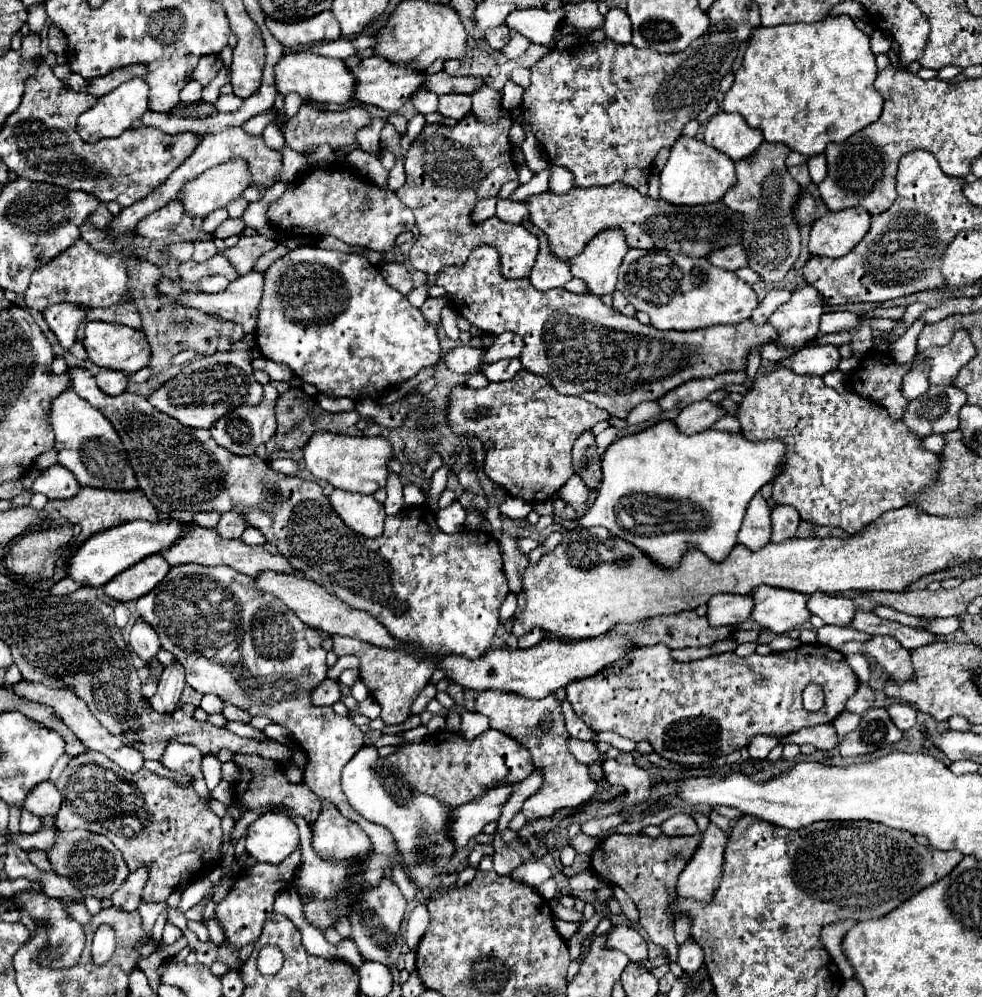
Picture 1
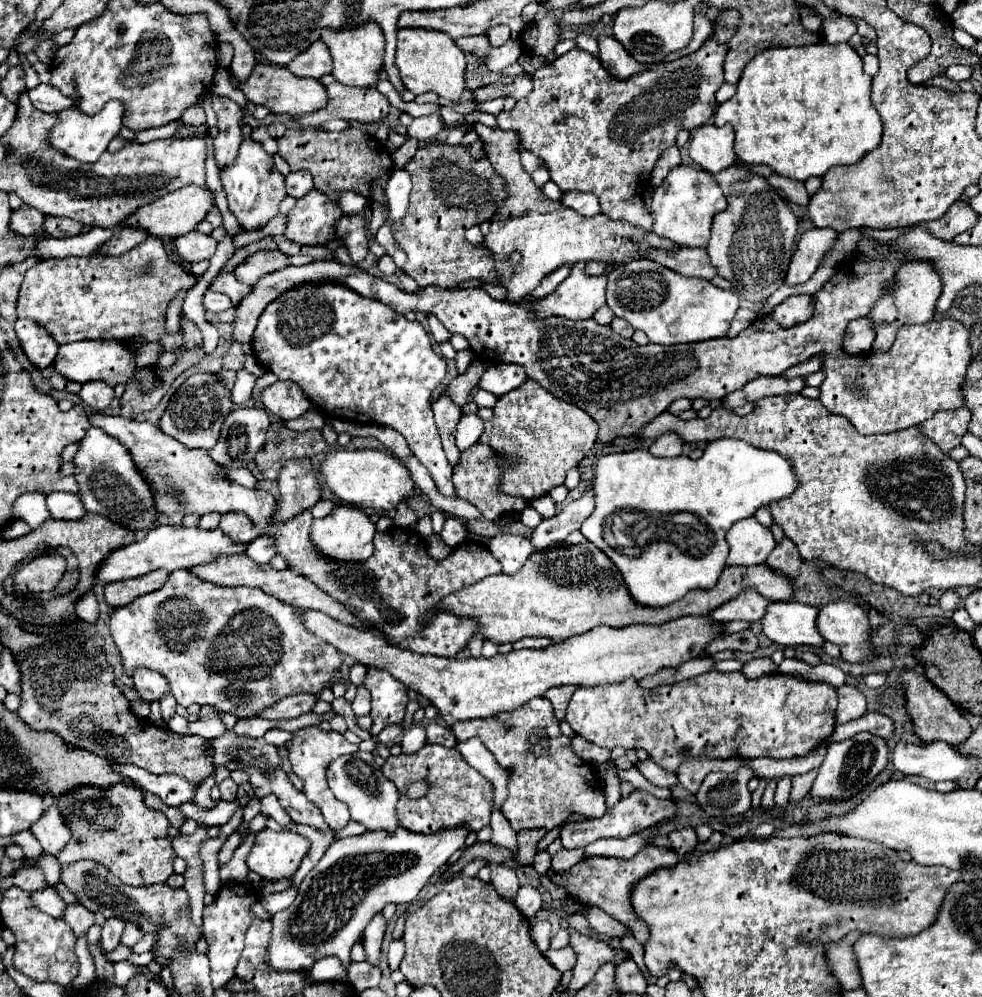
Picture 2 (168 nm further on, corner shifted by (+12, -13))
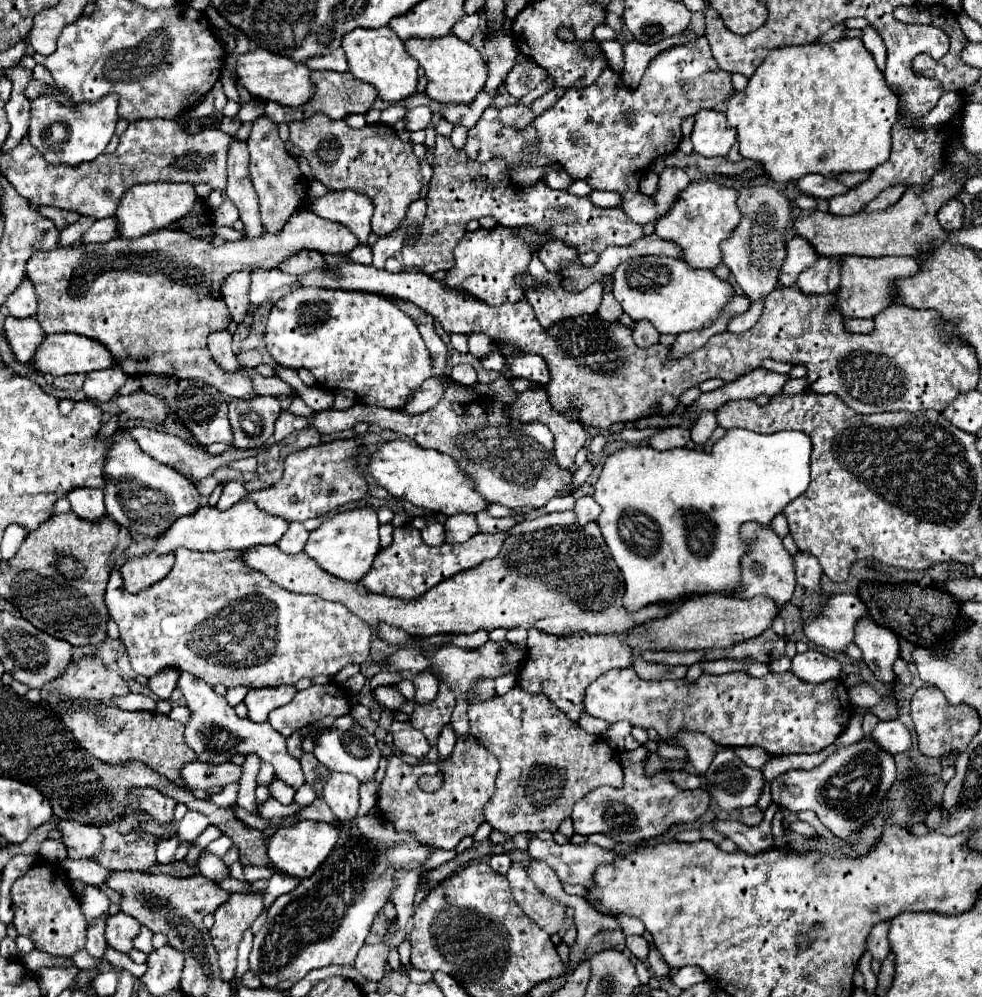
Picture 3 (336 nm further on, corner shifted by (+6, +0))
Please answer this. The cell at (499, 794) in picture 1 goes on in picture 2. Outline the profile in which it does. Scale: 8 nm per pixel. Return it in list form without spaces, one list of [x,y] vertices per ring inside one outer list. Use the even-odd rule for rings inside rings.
[[[404,827],[396,831],[366,831],[358,837],[338,839],[330,845],[318,865],[302,881],[294,903],[272,915],[272,939],[268,941],[268,965],[276,971],[310,971],[316,961],[322,957],[338,957],[344,967],[340,981],[348,981],[348,967],[352,963],[350,949],[356,941],[362,939],[366,925],[376,913],[380,913],[388,903],[402,905],[416,901],[422,887],[428,883],[432,873],[436,873],[454,851],[458,851],[468,835],[468,827],[456,827],[448,831],[438,831],[434,835],[418,835]]]

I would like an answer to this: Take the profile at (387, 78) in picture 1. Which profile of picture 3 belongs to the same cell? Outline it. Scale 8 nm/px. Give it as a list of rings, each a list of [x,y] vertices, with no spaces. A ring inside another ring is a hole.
[[[318,70],[318,72],[312,72],[312,82],[316,84],[316,94],[308,104],[298,106],[298,108],[288,108],[288,106],[278,106],[276,102],[266,102],[266,116],[276,124],[278,122],[296,122],[296,120],[314,116],[318,112],[322,112],[322,114],[326,114],[334,120],[340,120],[340,118],[344,118],[348,114],[354,114],[354,112],[362,112],[362,114],[368,112],[372,108],[374,100],[378,98],[378,90],[374,90],[374,86],[370,86],[366,82],[358,82],[348,72]]]

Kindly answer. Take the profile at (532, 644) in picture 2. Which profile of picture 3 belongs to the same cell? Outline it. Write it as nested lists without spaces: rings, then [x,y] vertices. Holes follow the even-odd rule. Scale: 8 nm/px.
[[[538,628],[528,630],[528,652],[530,662],[518,674],[518,684],[536,694],[546,694],[570,720],[578,720],[582,710],[582,694],[594,678],[612,668],[632,666],[630,648],[622,646],[614,634],[588,634],[578,632],[572,636],[552,636]]]

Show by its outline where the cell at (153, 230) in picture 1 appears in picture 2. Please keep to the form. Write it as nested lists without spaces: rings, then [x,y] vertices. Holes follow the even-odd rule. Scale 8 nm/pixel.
[[[122,227],[116,235],[112,235],[112,239],[108,239],[108,243],[104,243],[104,247],[100,247],[100,253],[102,255],[122,255],[124,251],[130,251],[134,245],[140,245],[144,239],[148,239],[148,233]]]

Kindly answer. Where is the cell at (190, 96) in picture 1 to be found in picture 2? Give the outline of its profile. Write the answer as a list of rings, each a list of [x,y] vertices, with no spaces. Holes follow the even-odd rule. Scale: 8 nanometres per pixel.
[[[192,105],[184,111],[182,115],[182,123],[184,125],[204,125],[206,123],[206,115],[204,111],[200,109],[200,105]]]

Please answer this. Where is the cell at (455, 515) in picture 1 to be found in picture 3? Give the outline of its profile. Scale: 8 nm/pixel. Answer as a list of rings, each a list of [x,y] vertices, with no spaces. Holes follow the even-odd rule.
[[[452,514],[446,522],[446,542],[448,544],[460,544],[466,542],[470,536],[478,534],[478,526],[474,520],[474,514]]]

